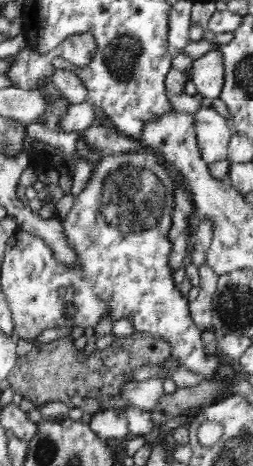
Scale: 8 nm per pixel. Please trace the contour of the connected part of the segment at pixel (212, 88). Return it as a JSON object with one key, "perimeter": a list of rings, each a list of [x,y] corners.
{"perimeter":[[[212,50],[197,58],[189,73],[198,93],[209,101],[219,98],[225,82],[225,69],[222,53]]]}

